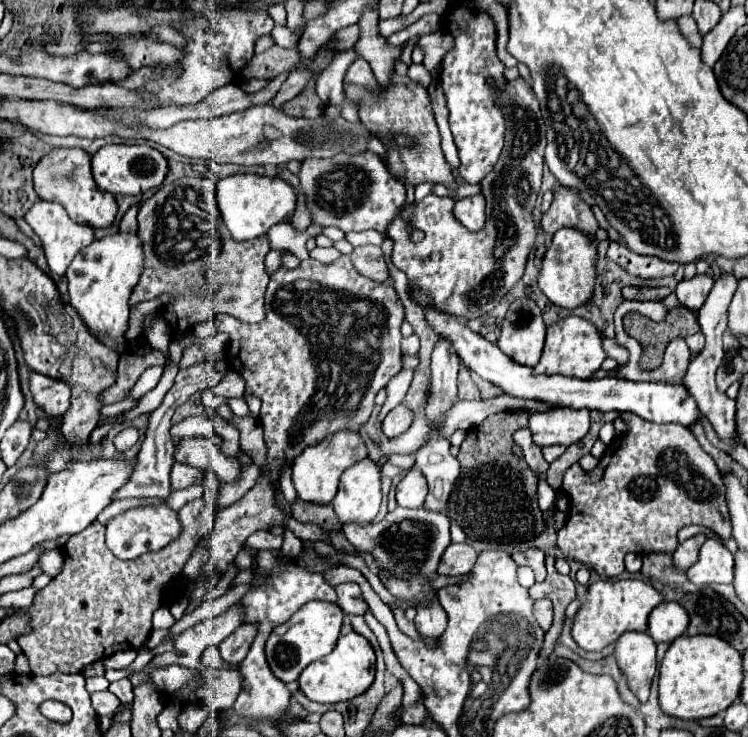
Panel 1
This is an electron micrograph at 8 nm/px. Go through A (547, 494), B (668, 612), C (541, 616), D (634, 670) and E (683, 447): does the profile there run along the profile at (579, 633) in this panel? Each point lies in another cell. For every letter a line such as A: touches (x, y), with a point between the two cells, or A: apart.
A: apart
B: touches (649, 614)
C: apart
D: touches (628, 631)
E: touches (609, 578)

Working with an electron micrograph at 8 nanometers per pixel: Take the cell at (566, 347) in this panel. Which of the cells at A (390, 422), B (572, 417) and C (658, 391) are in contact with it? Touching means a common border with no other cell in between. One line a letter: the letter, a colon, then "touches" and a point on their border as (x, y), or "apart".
A: apart
B: apart
C: touches (559, 374)

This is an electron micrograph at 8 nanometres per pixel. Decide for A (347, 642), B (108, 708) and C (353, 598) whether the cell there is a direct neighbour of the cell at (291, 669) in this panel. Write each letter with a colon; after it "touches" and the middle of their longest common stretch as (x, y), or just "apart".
A: touches (319, 658)
B: apart
C: touches (341, 609)

